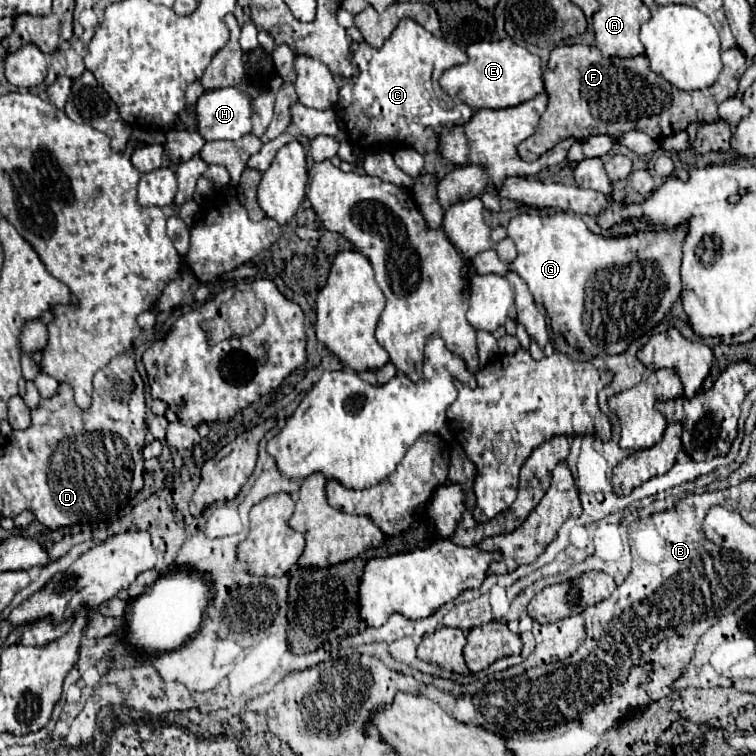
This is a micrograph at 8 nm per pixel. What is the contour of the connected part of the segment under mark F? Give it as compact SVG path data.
M564 45L550 51L548 67L542 75L548 95L548 107L540 117L540 125L534 135L518 147L518 155L524 161L536 161L558 141L574 137L586 141L592 135L622 137L626 131L644 131L652 139L670 137L690 123L714 123L718 121L718 105L728 97L734 97L738 89L738 77L746 71L746 57L742 49L722 51L722 71L714 85L698 91L680 91L664 77L656 75L648 67L644 55L632 59L602 57L598 47L588 45Z

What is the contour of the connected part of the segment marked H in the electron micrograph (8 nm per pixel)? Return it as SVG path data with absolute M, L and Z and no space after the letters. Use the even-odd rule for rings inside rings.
M236 87L202 93L196 103L198 131L206 141L240 139L252 129L252 105Z

